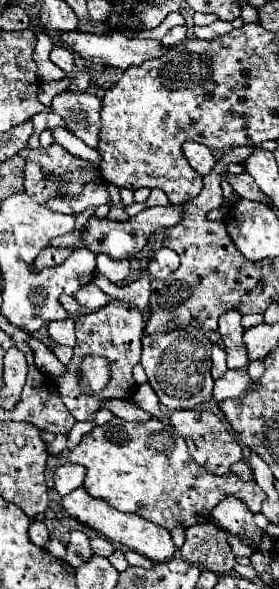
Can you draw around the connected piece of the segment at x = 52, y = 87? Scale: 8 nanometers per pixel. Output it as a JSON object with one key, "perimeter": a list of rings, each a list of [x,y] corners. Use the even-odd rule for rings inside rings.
{"perimeter":[[[67,80],[43,83],[38,90],[39,101],[45,106],[51,106],[53,98],[65,90],[67,90]]]}

